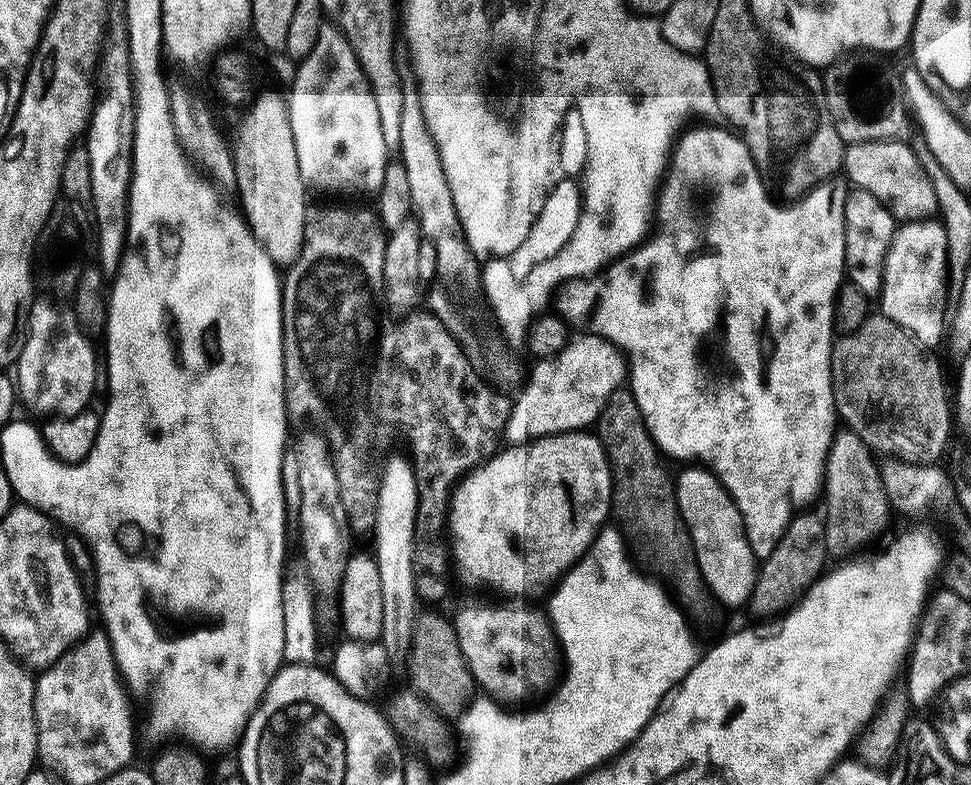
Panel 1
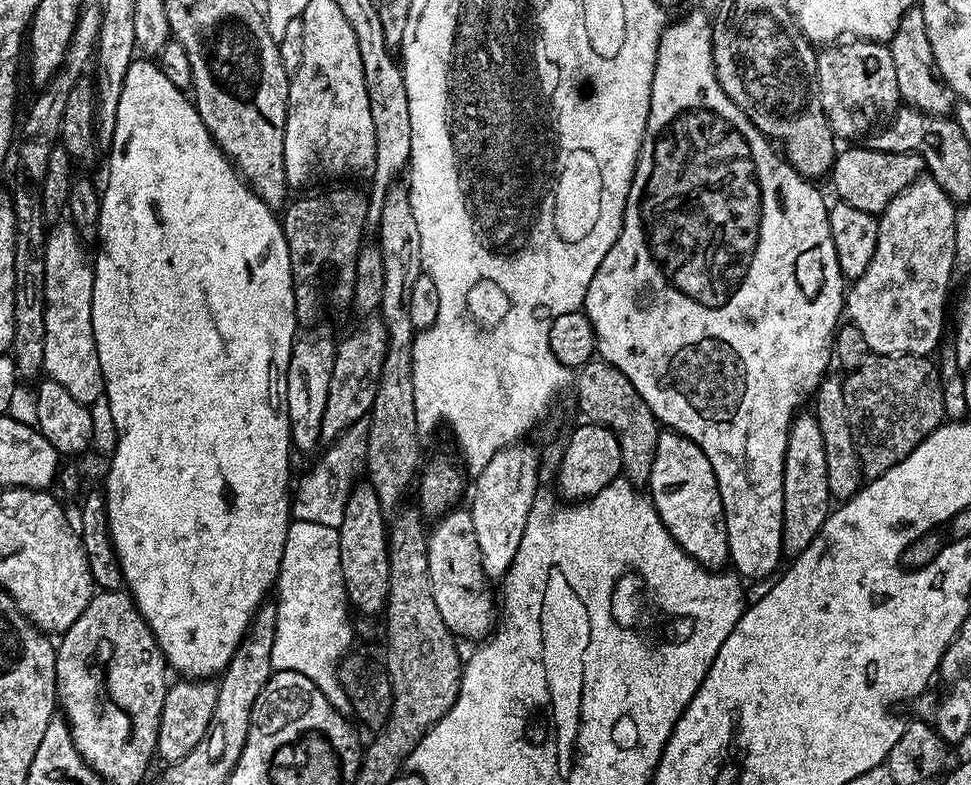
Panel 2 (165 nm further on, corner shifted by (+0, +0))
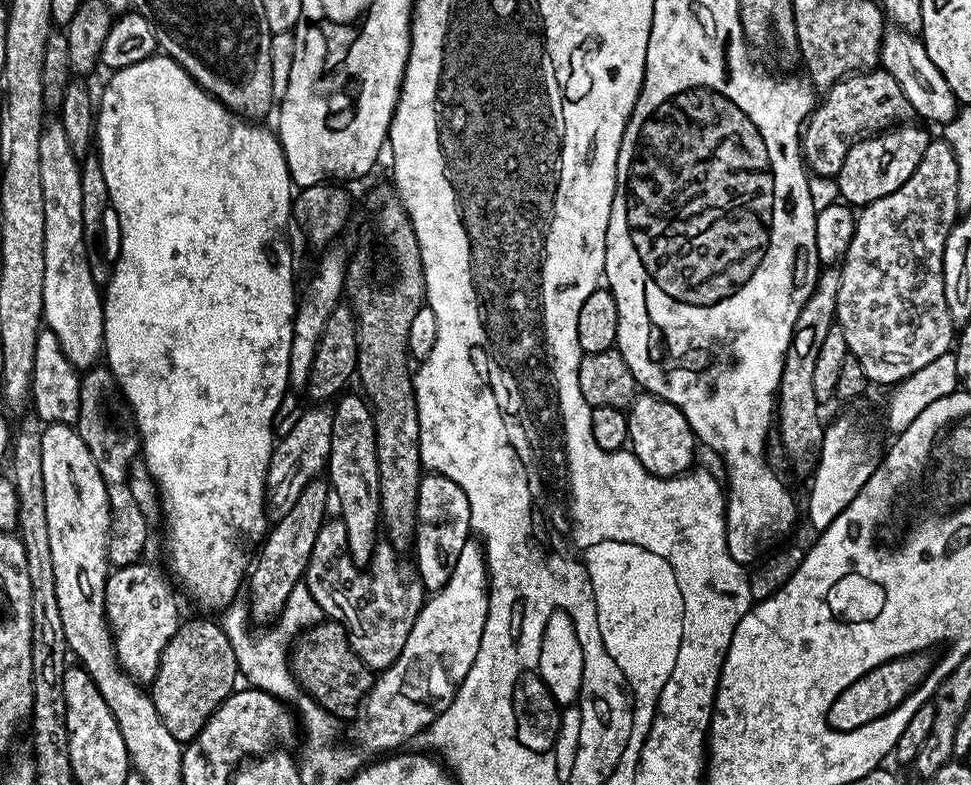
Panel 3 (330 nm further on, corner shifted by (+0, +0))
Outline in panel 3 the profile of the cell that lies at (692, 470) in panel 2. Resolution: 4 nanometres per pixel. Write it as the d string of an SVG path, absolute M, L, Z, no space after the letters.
M640 394L627 409L627 414L630 450L647 472L662 477L682 476L693 467L692 459L696 456L698 441L678 406L657 396Z

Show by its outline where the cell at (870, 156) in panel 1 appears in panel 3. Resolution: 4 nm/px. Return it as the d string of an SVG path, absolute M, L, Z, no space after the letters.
M903 122L885 131L869 134L857 140L846 154L840 172L834 177L834 184L840 191L839 199L843 203L853 206L873 204L878 202L878 198L886 198L886 194L894 194L894 190L898 190L898 186L910 182L910 174L914 174L914 170L918 170L918 162L922 162L922 158L928 149L930 133L926 129L928 128L916 122Z

